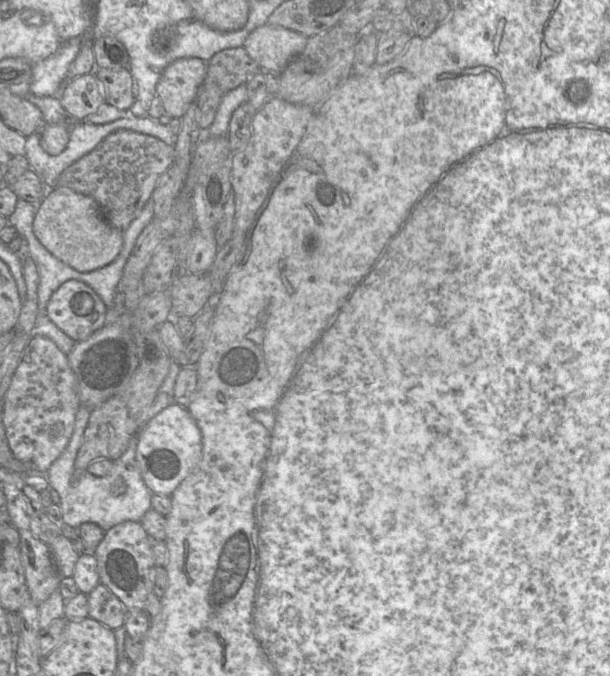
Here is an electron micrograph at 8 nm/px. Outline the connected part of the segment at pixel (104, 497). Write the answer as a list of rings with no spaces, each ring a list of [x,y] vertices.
[[[80,406],[69,443],[62,454],[51,464],[46,475],[50,487],[60,495],[63,523],[72,527],[79,527],[85,522],[93,522],[106,532],[113,526],[125,521],[140,522],[144,514],[151,509],[152,493],[143,480],[136,460],[137,439],[131,439],[125,452],[113,460],[110,473],[103,477],[92,475],[87,469],[75,469],[75,458],[83,442],[90,414],[91,409]]]

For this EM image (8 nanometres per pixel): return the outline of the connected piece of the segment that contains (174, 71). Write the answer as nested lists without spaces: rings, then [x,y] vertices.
[[[178,58],[168,64],[156,86],[165,114],[181,119],[195,100],[207,75],[207,62],[200,58]]]

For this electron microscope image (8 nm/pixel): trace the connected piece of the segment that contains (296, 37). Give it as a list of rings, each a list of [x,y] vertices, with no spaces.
[[[264,24],[253,30],[243,47],[264,72],[281,72],[305,48],[307,37],[303,34],[277,25]]]

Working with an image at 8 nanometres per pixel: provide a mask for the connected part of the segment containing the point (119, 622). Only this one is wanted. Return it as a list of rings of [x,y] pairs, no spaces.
[[[99,583],[87,594],[87,599],[88,617],[97,620],[112,630],[124,626],[127,610],[119,598],[106,586]]]

